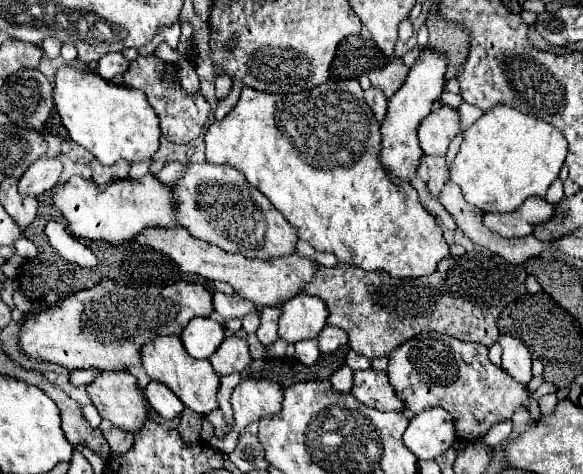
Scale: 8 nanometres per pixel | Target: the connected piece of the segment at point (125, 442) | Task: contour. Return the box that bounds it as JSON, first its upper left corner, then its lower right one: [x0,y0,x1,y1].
[101,421,133,455]

